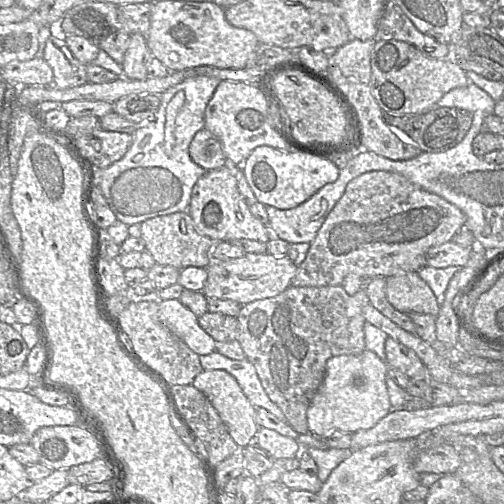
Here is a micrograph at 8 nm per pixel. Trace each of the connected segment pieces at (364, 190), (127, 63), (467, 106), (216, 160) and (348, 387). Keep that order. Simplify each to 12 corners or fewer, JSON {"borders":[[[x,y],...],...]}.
{"borders":[[[403,175],[352,179],[294,287],[418,272],[466,216]],[[131,33],[122,63],[124,77],[147,78],[153,55],[146,35]],[[473,82],[447,92],[433,108],[493,114],[496,101]],[[206,128],[189,145],[206,171],[228,164],[220,140]],[[329,358],[309,433],[353,434],[391,410],[386,361]]]}

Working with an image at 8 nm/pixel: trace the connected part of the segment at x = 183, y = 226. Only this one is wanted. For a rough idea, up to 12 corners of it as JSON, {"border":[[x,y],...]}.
{"border":[[187,211],[140,223],[157,264],[207,268],[215,242]]}

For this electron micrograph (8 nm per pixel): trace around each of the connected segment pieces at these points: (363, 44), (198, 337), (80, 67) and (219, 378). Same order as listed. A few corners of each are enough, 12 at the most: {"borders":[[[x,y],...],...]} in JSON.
{"borders":[[[352,38],[329,51],[329,65],[368,84],[376,41]],[[179,299],[159,301],[158,318],[197,355],[216,341]],[[64,37],[47,40],[44,60],[53,85],[68,89],[88,83],[88,65],[79,62]],[[203,370],[207,397],[240,448],[254,442],[256,409],[231,374]]]}

